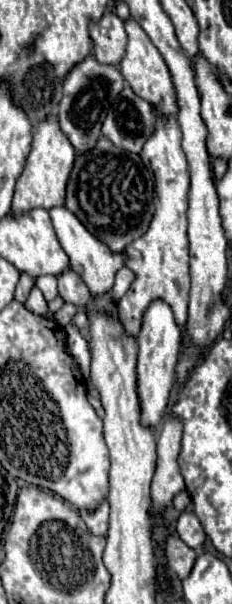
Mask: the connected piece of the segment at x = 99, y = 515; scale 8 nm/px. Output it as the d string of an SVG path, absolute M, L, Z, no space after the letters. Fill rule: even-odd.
M103 503L95 513L87 513L81 511L83 521L87 523L87 529L97 535L97 537L107 537L107 523L109 523L109 511L107 511L107 503Z

